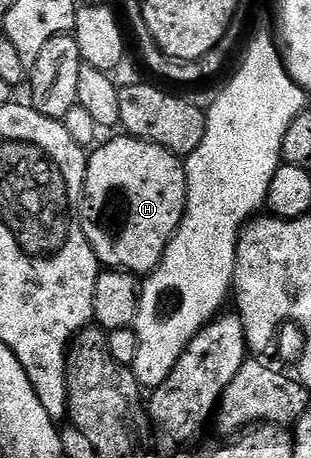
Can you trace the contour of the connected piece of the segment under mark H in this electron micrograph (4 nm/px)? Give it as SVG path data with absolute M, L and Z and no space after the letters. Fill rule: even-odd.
M132 137L120 138L110 143L102 142L88 156L85 192L81 195L79 208L81 228L102 268L130 271L132 275L145 277L161 264L163 253L185 216L185 169L178 156L159 145Z

